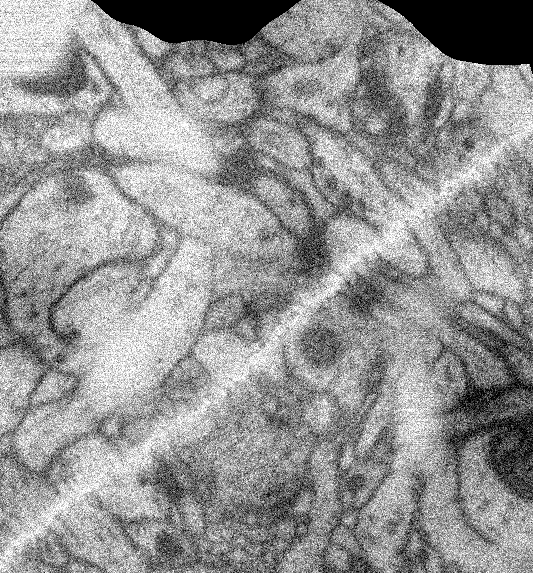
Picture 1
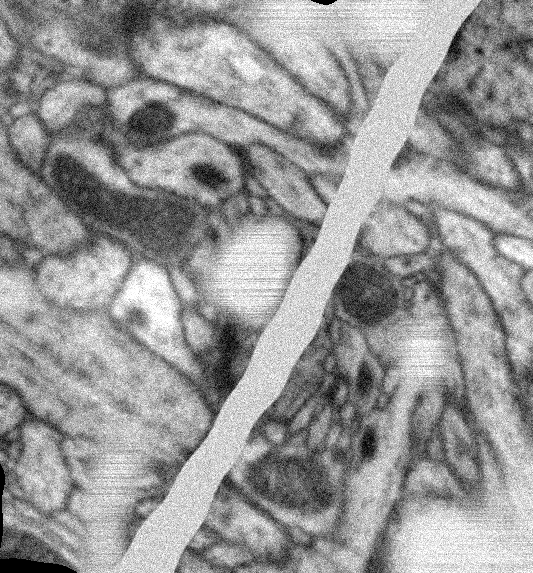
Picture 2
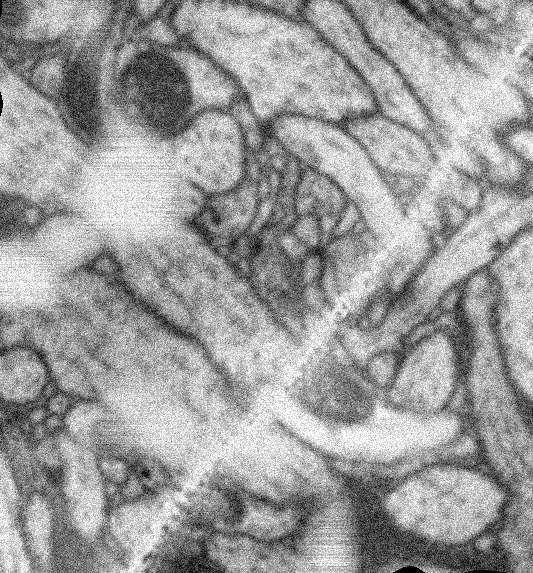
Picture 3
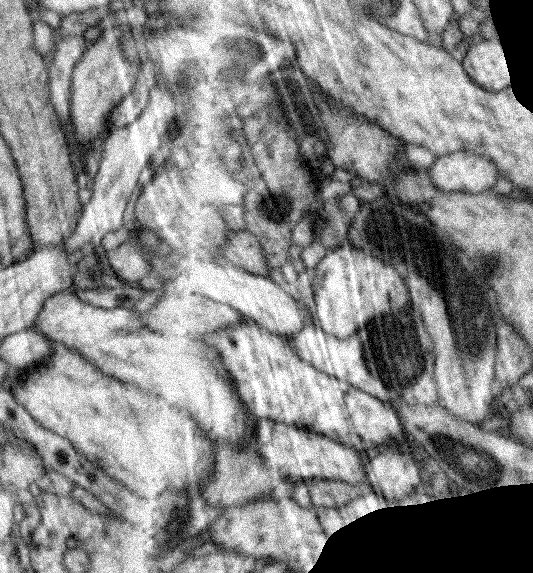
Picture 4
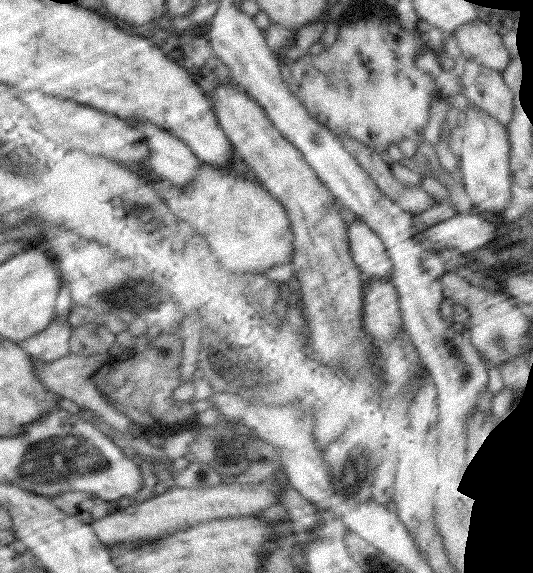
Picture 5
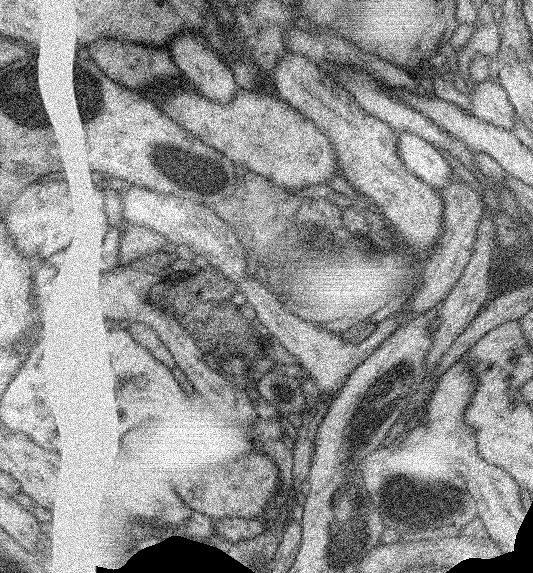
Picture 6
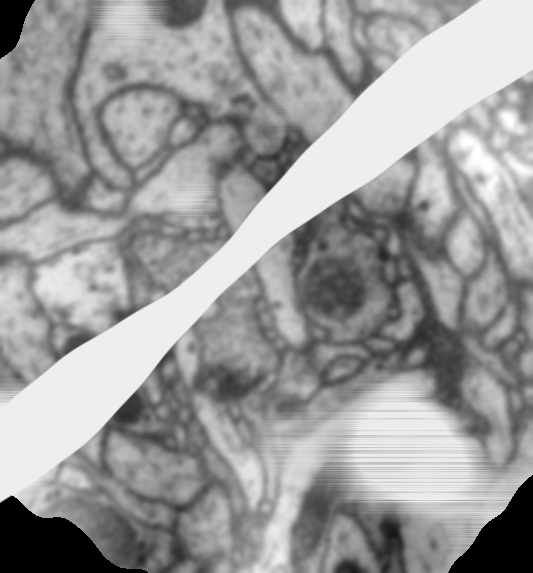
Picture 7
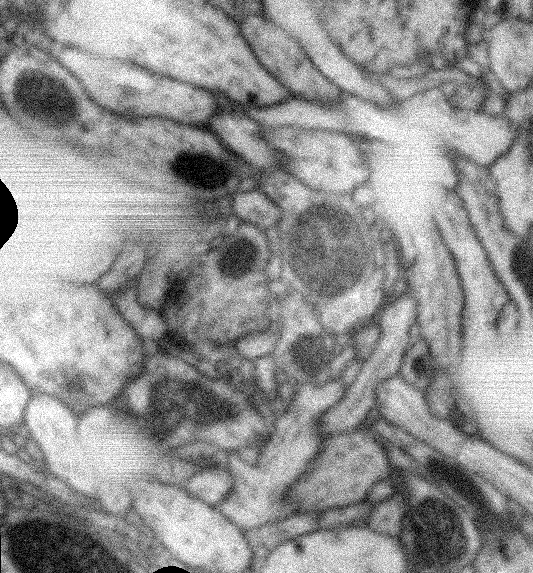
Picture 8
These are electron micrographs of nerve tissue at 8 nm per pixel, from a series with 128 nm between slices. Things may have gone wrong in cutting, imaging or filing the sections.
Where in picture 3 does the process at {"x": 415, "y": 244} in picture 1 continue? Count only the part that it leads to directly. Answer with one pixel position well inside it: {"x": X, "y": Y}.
{"x": 528, "y": 145}

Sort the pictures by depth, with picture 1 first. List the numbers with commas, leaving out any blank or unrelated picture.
1, 7, 6, 5, 8, 2, 4, 3

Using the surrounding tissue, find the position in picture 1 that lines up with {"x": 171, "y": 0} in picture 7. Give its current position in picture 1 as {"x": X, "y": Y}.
{"x": 74, "y": 199}

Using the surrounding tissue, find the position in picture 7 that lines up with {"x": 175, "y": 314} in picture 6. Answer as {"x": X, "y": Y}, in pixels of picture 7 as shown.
{"x": 176, "y": 269}

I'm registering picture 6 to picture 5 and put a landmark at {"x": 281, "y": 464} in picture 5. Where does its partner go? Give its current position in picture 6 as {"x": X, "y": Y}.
{"x": 315, "y": 392}

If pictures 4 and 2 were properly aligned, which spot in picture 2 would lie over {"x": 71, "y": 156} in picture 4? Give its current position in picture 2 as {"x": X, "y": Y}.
{"x": 472, "y": 421}

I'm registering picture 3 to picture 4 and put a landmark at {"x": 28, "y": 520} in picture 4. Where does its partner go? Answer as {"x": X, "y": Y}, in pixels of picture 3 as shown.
{"x": 522, "y": 4}

